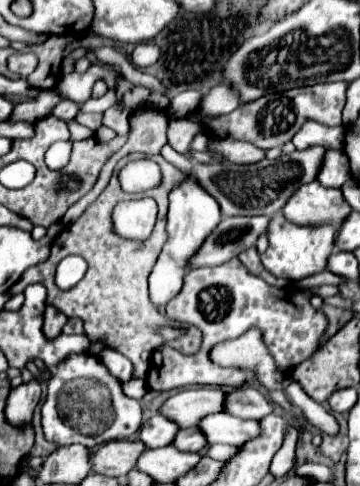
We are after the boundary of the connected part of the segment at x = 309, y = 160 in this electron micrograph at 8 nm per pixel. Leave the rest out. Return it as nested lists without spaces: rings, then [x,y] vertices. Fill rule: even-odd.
[[[164,146],[160,152],[170,164],[178,170],[190,172],[190,176],[198,178],[198,182],[216,198],[222,208],[222,214],[248,214],[248,216],[274,216],[282,210],[286,200],[294,194],[294,190],[302,184],[308,184],[318,178],[318,166],[322,166],[322,154],[326,148],[310,146],[306,150],[294,150],[292,154],[282,154],[276,160],[260,160],[256,164],[238,166],[224,162],[210,164],[194,164],[184,154],[178,154],[172,146]]]

